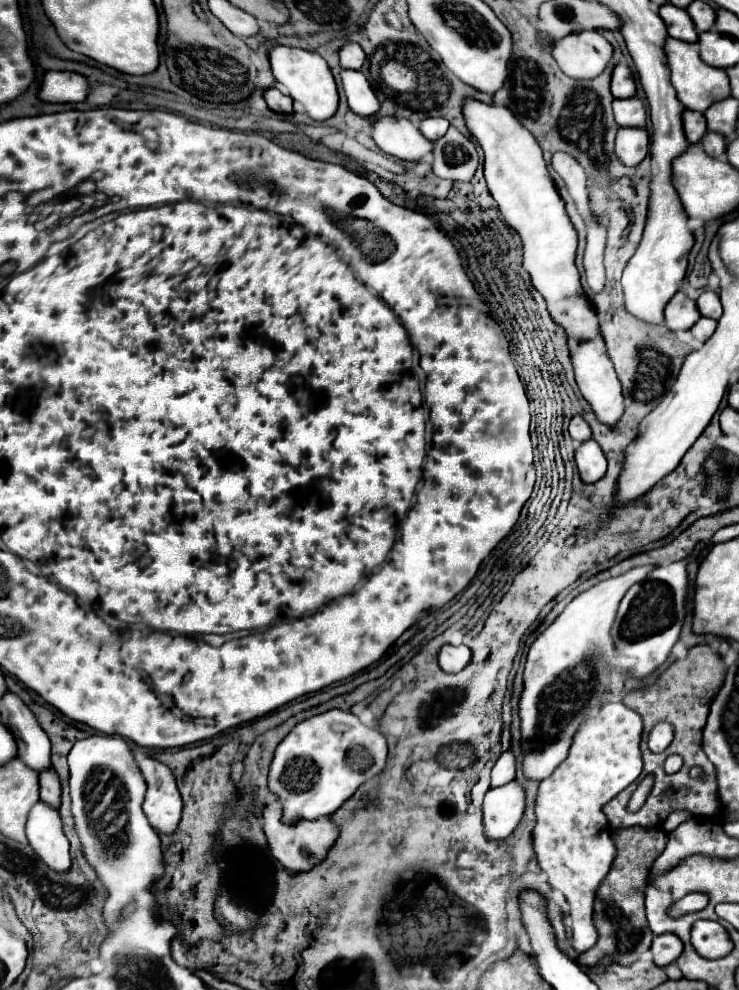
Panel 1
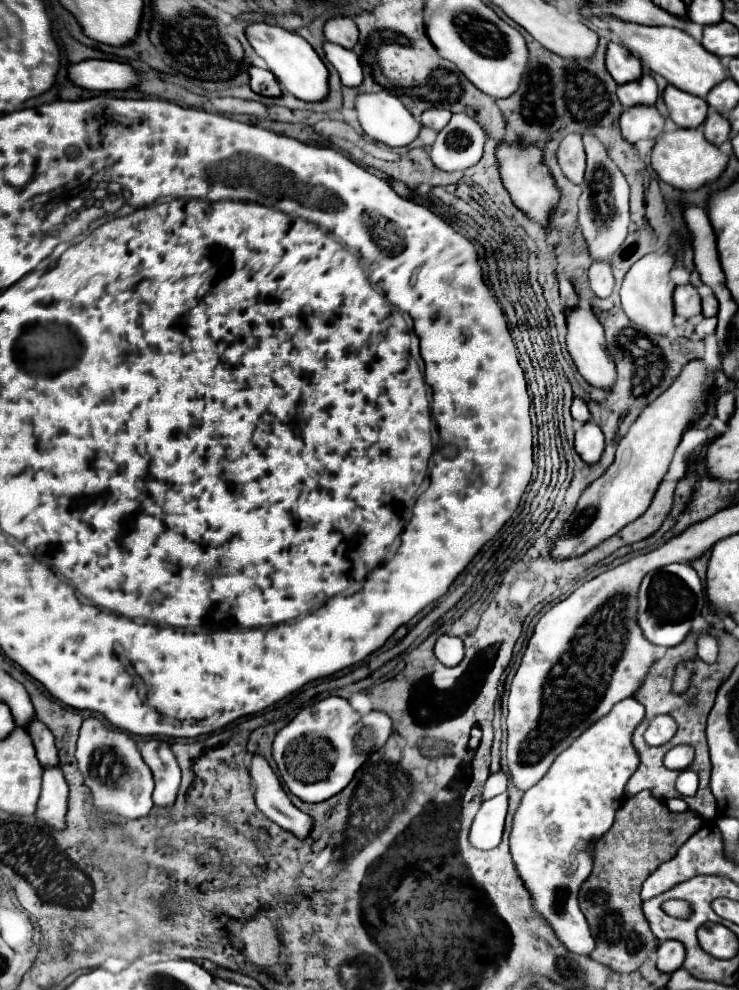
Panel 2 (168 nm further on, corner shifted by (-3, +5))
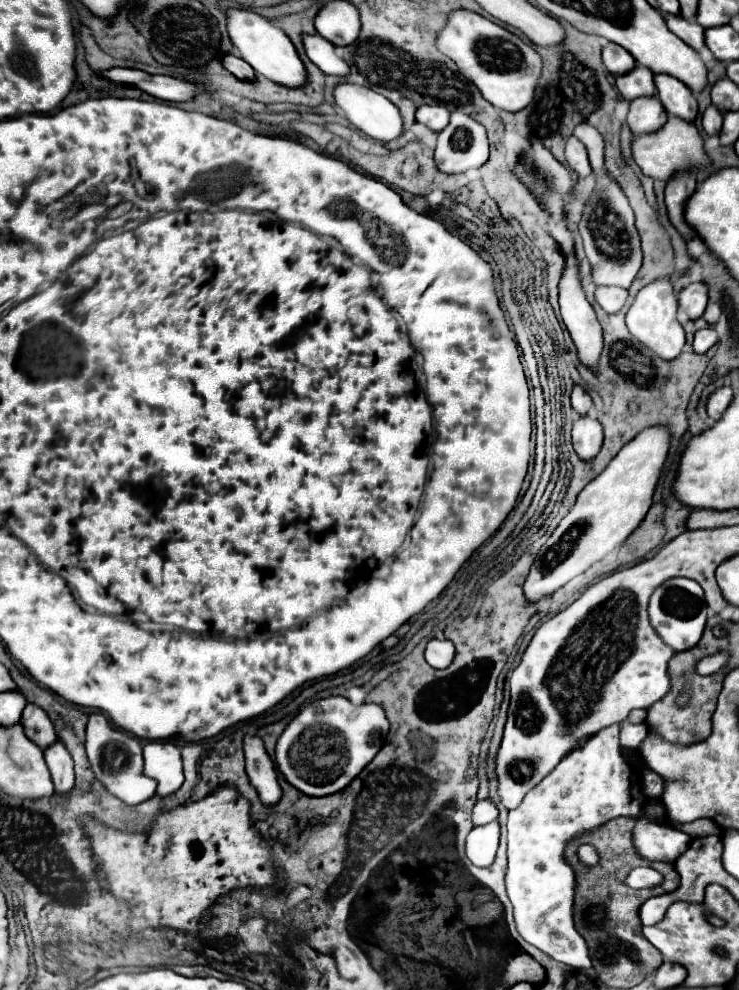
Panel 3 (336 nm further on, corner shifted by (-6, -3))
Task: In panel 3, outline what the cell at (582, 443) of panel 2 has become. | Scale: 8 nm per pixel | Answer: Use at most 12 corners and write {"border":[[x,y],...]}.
{"border":[[589,414],[573,422],[573,448],[591,460],[603,444],[601,422]]}

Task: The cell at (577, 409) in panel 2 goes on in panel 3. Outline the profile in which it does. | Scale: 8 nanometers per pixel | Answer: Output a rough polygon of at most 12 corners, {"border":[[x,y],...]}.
{"border":[[579,384],[573,386],[571,406],[587,414],[593,406],[591,396]]}

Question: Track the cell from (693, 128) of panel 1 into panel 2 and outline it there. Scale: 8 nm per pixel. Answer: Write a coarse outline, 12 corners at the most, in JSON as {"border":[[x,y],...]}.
{"border":[[666,86],[664,102],[680,128],[706,120],[704,98]]}

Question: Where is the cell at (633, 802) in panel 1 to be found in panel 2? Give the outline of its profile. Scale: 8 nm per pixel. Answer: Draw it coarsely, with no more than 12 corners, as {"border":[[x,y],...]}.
{"border":[[650,790],[594,852],[580,908],[594,960],[626,974],[660,944],[642,882],[702,824]]}

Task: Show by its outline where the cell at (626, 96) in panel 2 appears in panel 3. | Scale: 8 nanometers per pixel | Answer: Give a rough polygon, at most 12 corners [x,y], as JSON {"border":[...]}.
{"border":[[645,66],[617,76],[625,100],[655,94],[653,72]]}

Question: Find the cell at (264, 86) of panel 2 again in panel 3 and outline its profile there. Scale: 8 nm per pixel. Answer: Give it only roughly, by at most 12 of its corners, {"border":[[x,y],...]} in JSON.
{"border":[[223,56],[223,66],[239,80],[253,80],[255,72],[245,60]]}

